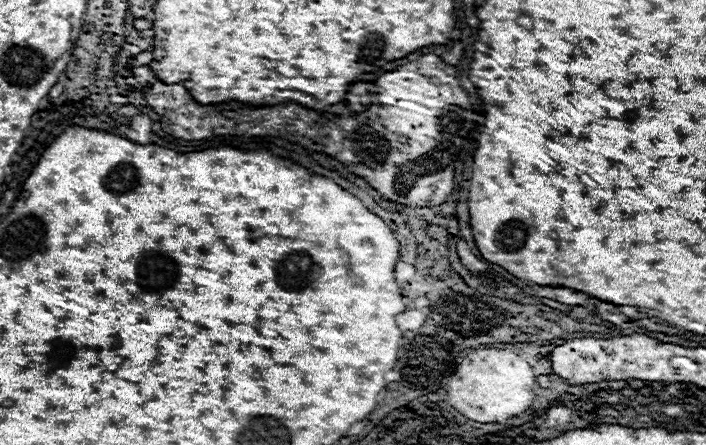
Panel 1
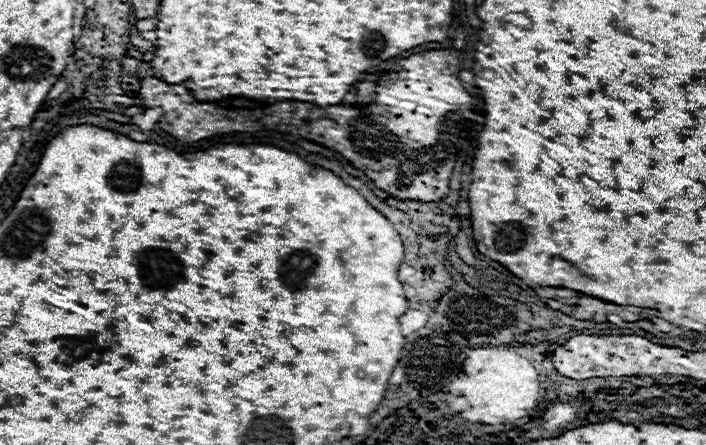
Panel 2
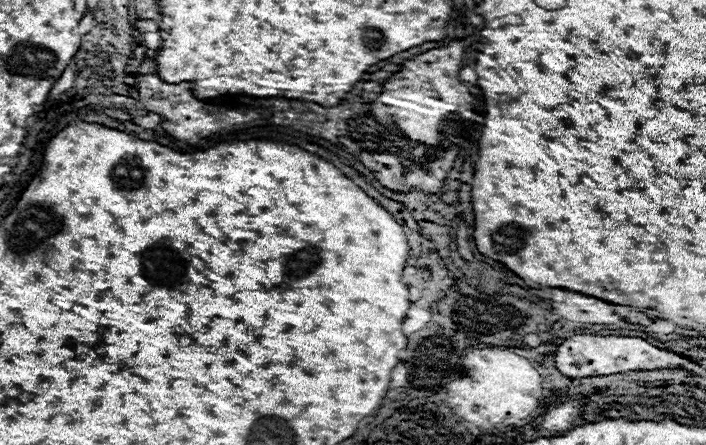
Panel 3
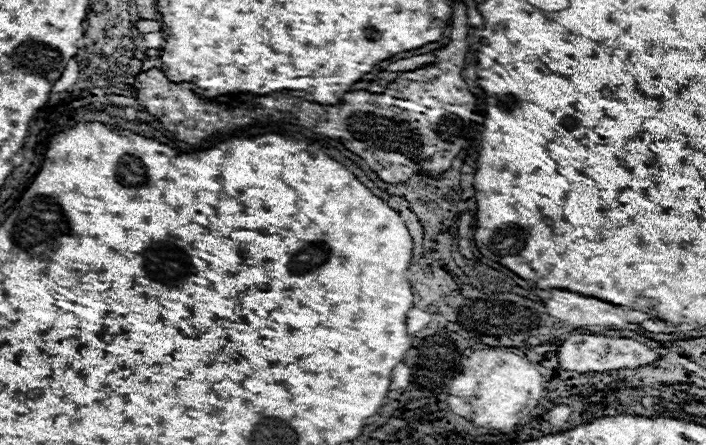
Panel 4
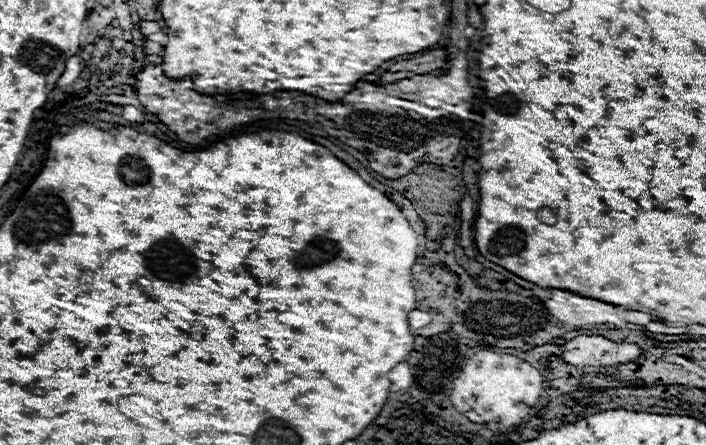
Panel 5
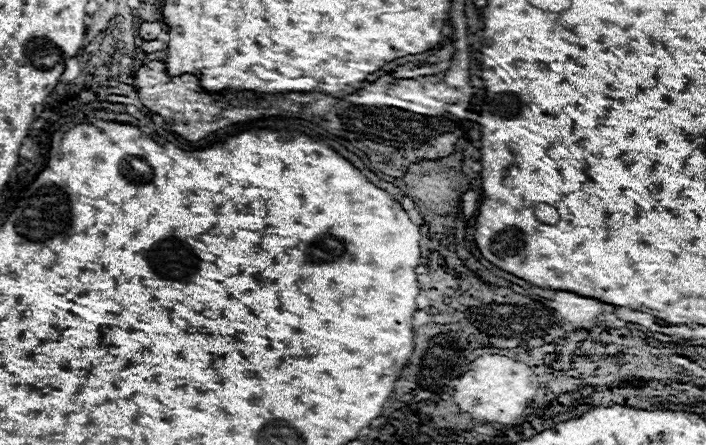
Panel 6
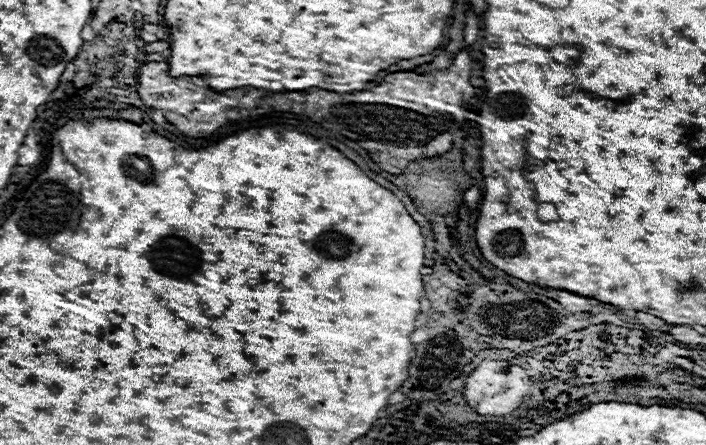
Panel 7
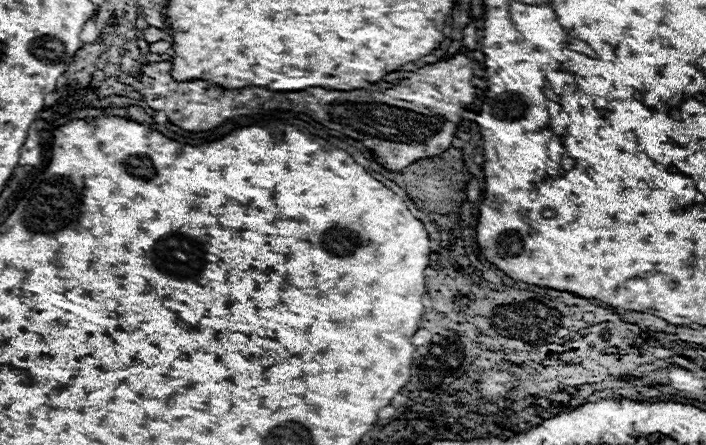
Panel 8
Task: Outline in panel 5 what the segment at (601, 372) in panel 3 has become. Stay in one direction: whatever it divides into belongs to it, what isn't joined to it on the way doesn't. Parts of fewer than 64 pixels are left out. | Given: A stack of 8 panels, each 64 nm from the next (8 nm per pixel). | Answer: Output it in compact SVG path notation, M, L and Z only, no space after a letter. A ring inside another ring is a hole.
M576 336L564 344L562 360L570 366L614 366L640 360L642 350L628 342L612 342L604 336Z

